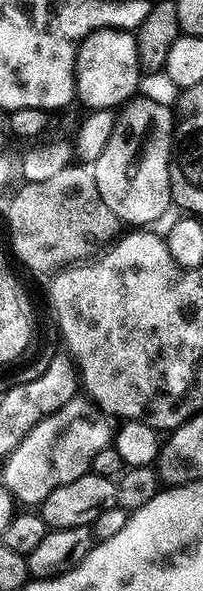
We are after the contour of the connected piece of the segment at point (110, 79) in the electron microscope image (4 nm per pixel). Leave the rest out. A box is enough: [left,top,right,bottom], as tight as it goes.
[75,29,143,110]

